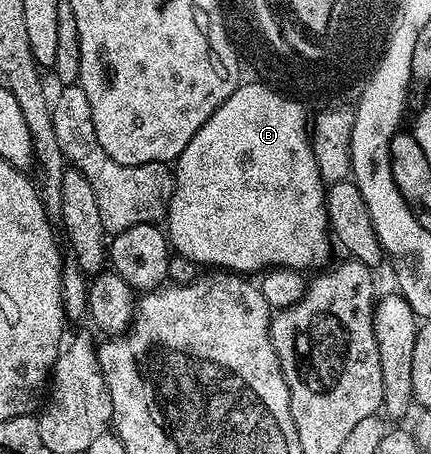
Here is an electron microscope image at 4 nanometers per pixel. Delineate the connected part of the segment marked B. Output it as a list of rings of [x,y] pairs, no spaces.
[[[257,80],[252,81],[246,81],[237,87],[237,91],[207,120],[207,124],[203,124],[203,128],[199,128],[199,132],[195,132],[195,136],[191,136],[187,148],[183,148],[183,152],[175,160],[173,195],[169,201],[169,212],[167,215],[167,223],[169,222],[169,226],[167,225],[167,237],[170,247],[180,257],[197,263],[198,267],[227,270],[242,276],[253,276],[253,273],[256,275],[258,272],[271,270],[275,266],[286,266],[288,270],[300,272],[320,271],[330,261],[328,258],[331,229],[327,214],[327,204],[325,203],[327,183],[321,178],[319,164],[315,160],[311,124],[305,115],[306,110],[301,108],[299,102],[296,102],[295,99],[286,97],[285,94],[272,86],[262,84]]]

